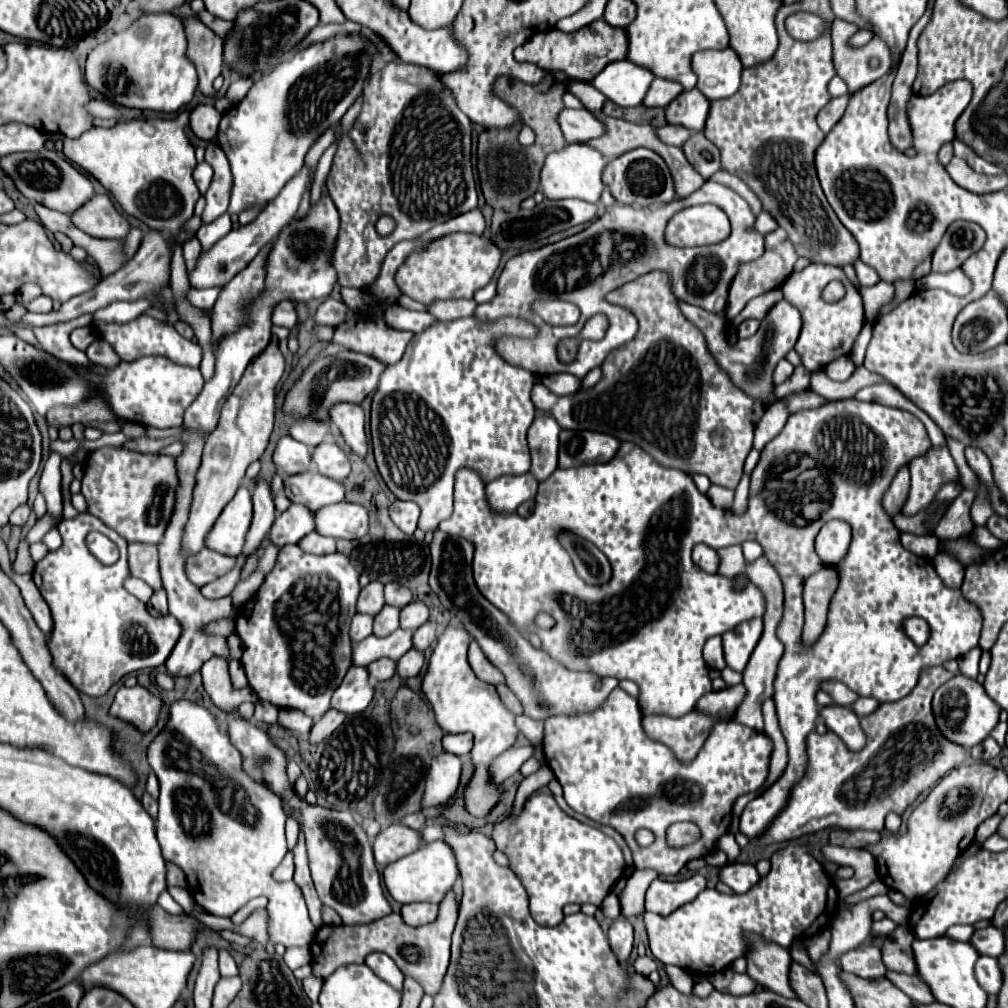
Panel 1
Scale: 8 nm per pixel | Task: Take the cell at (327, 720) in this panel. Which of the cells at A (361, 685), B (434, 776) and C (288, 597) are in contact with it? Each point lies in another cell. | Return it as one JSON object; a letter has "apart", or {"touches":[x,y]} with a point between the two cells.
{"A":{"touches":[338,711]},"B":"apart","C":{"touches":[322,714]}}

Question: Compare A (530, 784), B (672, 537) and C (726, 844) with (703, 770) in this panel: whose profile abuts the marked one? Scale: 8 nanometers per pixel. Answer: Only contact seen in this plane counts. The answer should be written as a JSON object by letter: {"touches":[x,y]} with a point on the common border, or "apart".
{"A":{"touches":[551,769]},"B":{"touches":[701,696]},"C":{"touches":[720,837]}}

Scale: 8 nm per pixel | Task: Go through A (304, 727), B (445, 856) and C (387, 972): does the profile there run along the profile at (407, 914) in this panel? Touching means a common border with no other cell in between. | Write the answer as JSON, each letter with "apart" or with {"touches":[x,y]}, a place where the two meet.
{"A":"apart","B":{"touches":[420,901]},"C":"apart"}

